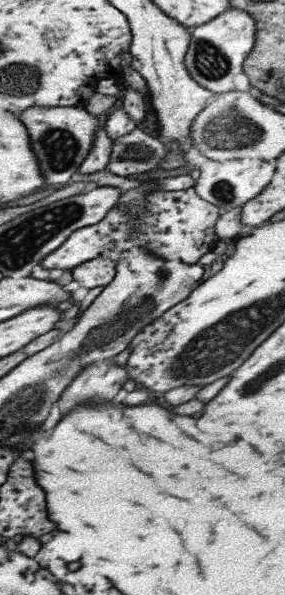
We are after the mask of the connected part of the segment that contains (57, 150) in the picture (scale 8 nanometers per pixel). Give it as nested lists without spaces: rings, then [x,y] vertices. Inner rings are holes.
[[[41,107],[24,109],[17,115],[25,127],[29,128],[31,149],[35,152],[39,169],[46,183],[65,183],[78,171],[92,148],[97,126],[105,126],[106,117],[111,109],[103,115],[91,115],[84,107]]]

